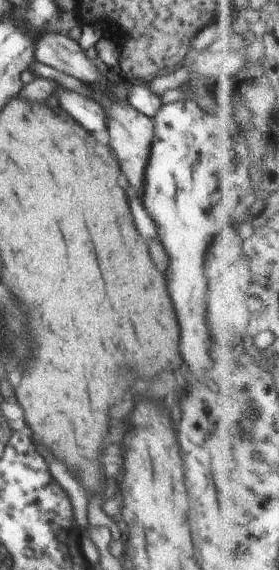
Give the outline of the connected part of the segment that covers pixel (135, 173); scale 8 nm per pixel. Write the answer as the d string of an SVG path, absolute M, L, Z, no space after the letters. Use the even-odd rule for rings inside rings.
M111 71L108 73L108 77L101 79L99 83L85 83L85 85L89 85L89 89L93 91L93 95L89 95L89 97L96 99L97 103L107 113L107 125L109 125L109 133L111 133L111 149L117 155L121 171L129 179L129 187L133 191L141 191L143 189L143 177L145 177L149 151L153 141L154 120L131 107L126 100L119 99L119 101L113 101L109 97L109 93L105 89L109 89L118 76L117 72Z

